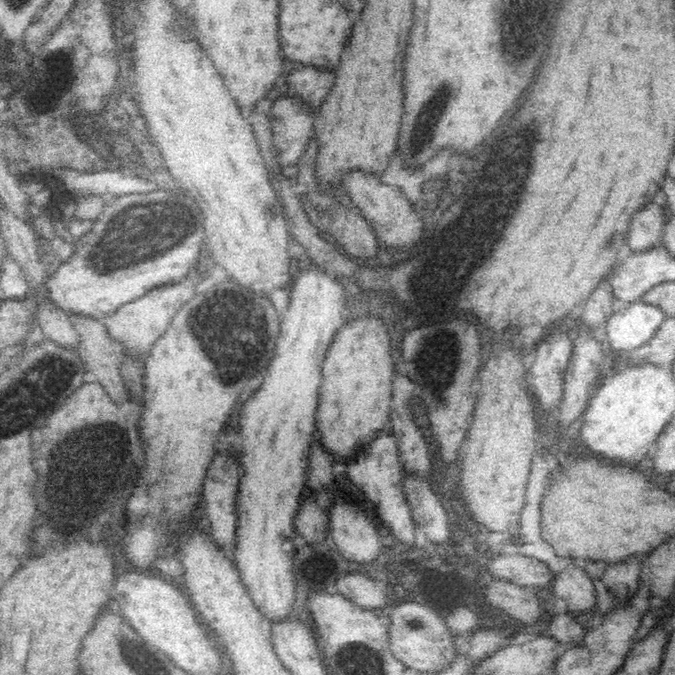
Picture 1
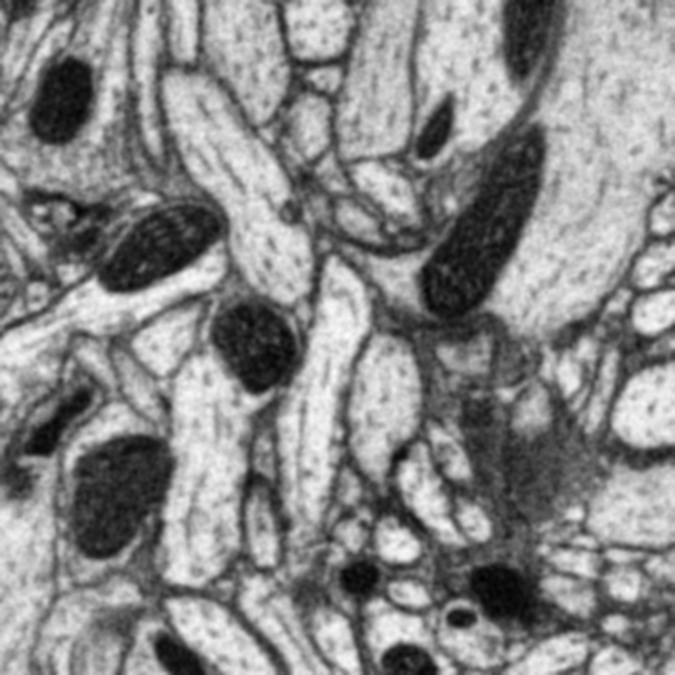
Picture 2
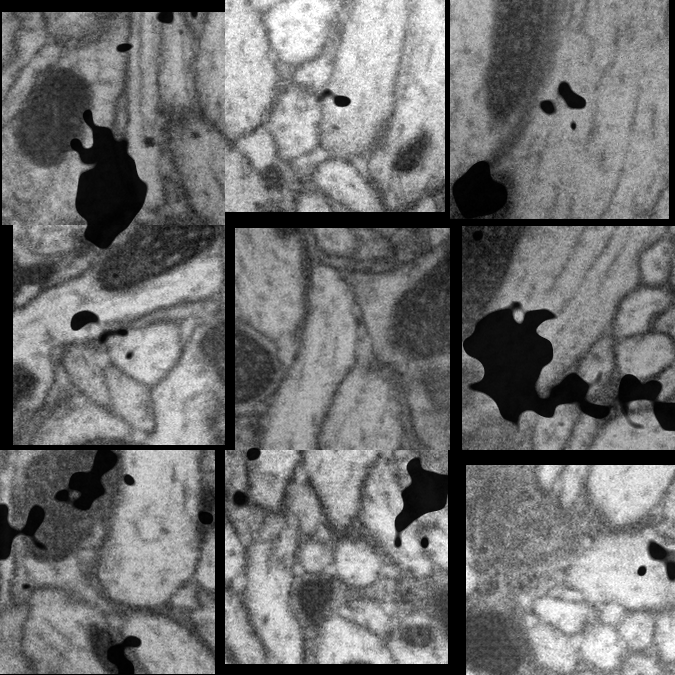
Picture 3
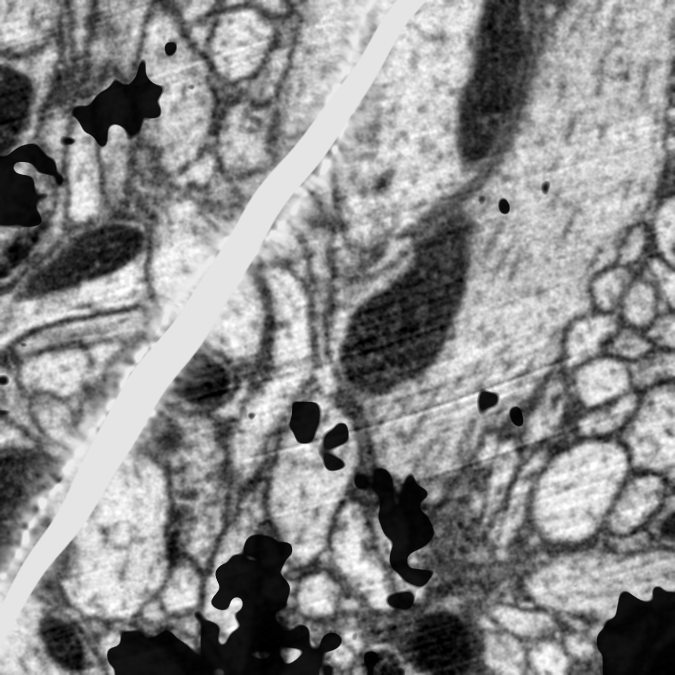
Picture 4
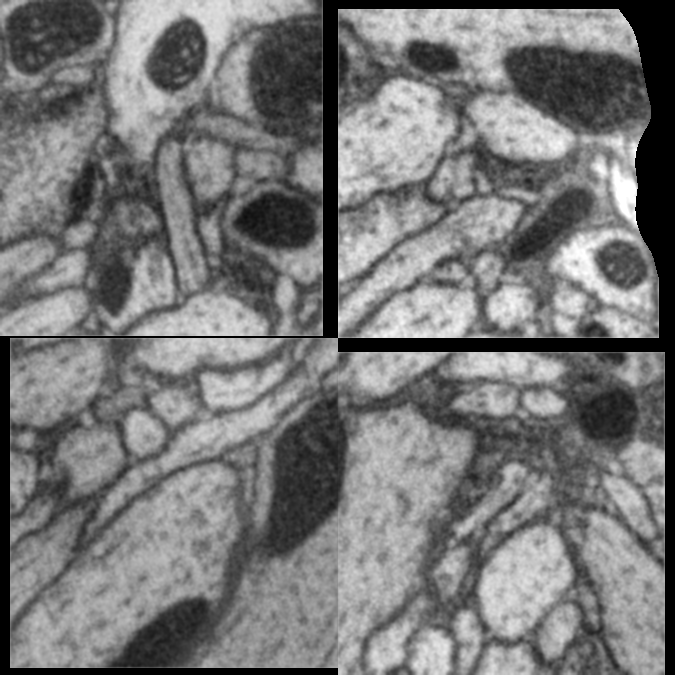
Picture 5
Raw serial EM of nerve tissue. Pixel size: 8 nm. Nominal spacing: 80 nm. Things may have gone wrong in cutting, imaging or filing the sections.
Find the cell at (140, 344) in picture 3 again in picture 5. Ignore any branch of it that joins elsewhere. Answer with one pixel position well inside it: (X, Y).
(209, 171)

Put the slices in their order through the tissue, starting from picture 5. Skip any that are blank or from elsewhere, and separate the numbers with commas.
5, 4, 3, 2, 1

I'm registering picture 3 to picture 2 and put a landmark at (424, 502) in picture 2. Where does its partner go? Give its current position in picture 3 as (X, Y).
(385, 513)

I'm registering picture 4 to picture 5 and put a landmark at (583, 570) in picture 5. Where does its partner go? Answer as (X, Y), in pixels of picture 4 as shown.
(585, 560)

